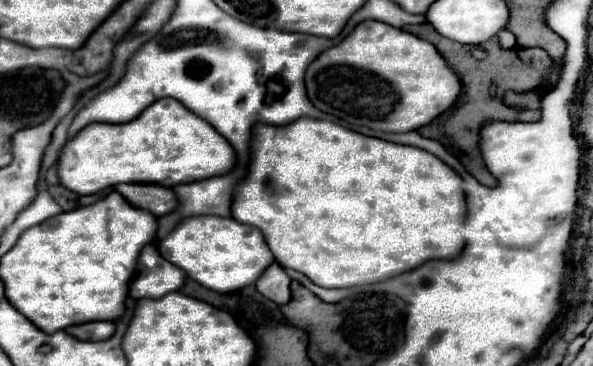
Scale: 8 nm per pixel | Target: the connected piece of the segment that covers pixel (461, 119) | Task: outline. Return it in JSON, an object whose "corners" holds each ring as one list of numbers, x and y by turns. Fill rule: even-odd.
{"corners":[[429,23,407,25,403,29,409,31,409,33,413,33,413,35,417,35,417,37,423,37,429,43,433,43,437,47,437,51,445,57,447,65,457,73,457,77,463,79,463,95,459,97,461,101,453,107,447,123,443,123,441,129,443,129,443,133,447,137,453,139,453,145,457,149,457,157,461,159,461,163,465,165,465,169,479,183,493,187,495,185,495,177,485,169,483,159,481,159,479,149,477,149,479,127,481,127,481,123,485,123,489,119,501,119,501,121,535,121,535,119,539,119,539,111,507,107,503,103,503,93,509,91,509,89,517,91,517,93,525,93,525,91,531,91,531,89,543,85,545,73,551,69,549,55,543,49,521,49,521,47,501,49,501,45,497,43,497,39,491,39,485,45,481,45,489,53,489,57,483,59,483,61,475,61,471,57,471,49,473,47,459,45,455,41,449,41,449,39,437,35,437,31]]}

